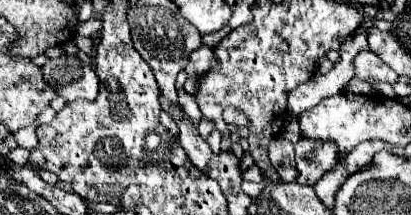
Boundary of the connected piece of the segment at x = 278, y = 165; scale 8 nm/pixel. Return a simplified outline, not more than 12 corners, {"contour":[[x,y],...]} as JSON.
{"contour":[[271,138],[269,158],[283,182],[297,178],[293,144]]}

